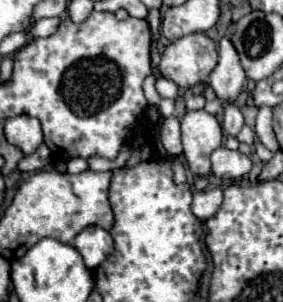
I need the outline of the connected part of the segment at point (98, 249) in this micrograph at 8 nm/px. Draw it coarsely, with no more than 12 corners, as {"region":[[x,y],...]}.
{"region":[[101,227],[73,239],[85,267],[95,269],[111,255],[113,239]]}

